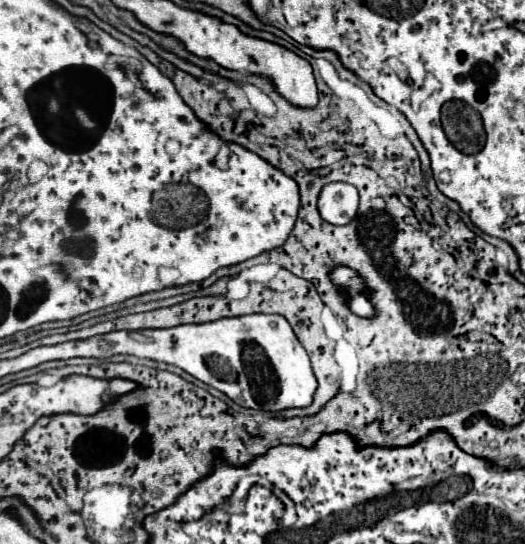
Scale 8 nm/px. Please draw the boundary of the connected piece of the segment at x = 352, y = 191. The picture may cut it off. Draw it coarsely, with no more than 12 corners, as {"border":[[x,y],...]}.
{"border":[[328,183],[318,197],[326,223],[348,225],[358,211],[350,183]]}

